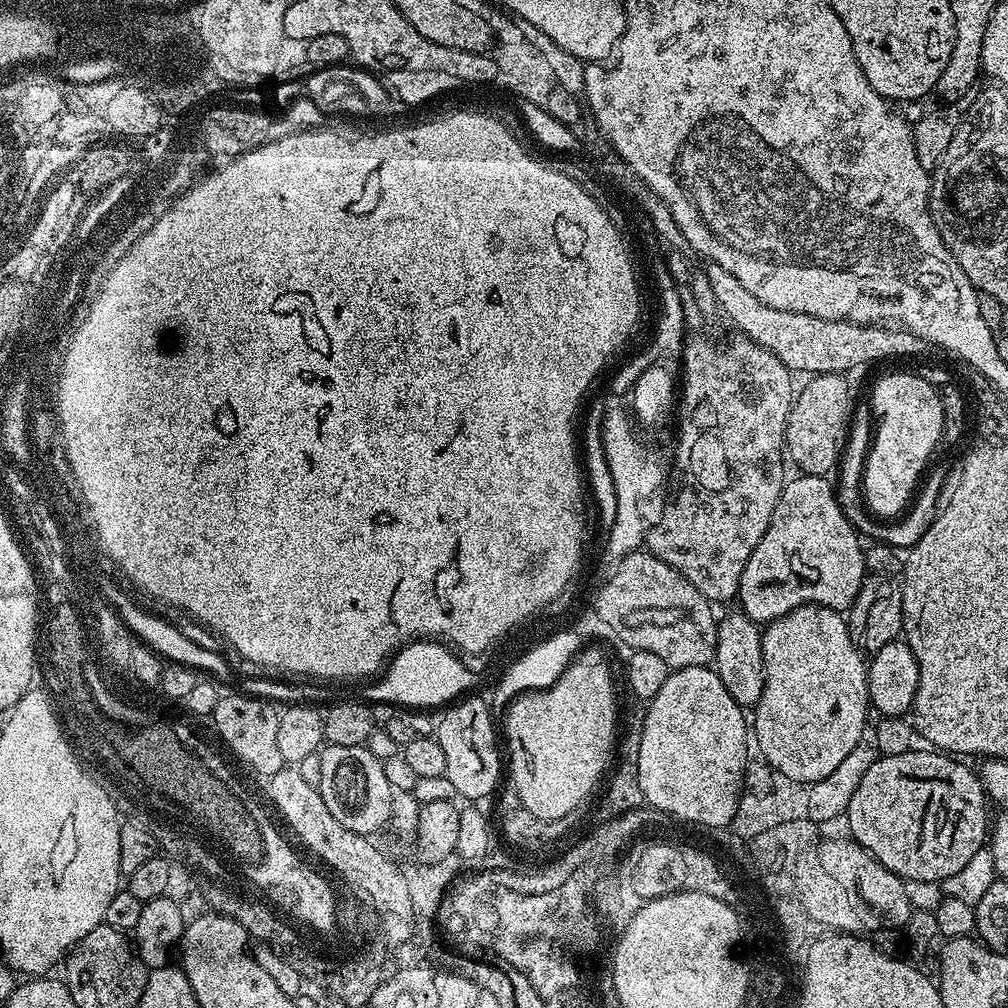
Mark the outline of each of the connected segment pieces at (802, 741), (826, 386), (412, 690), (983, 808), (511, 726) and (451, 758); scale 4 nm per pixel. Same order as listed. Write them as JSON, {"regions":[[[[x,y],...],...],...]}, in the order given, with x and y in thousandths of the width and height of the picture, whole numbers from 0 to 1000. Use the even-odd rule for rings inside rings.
{"regions":[[[[798,599],[795,603],[784,605],[776,613],[767,615],[756,627],[756,657],[758,658],[758,680],[756,681],[756,692],[754,697],[749,699],[748,707],[744,714],[744,722],[748,727],[748,738],[754,741],[753,748],[759,758],[767,761],[781,770],[790,771],[792,774],[799,774],[800,777],[808,778],[821,768],[826,767],[847,741],[854,738],[858,733],[857,720],[862,717],[861,703],[861,660],[859,658],[858,648],[847,641],[843,633],[840,614],[834,608],[828,607],[825,603],[812,601],[811,599]]],[[[815,370],[799,376],[798,386],[789,390],[786,406],[780,419],[780,452],[794,463],[800,472],[820,473],[821,467],[834,458],[841,427],[845,419],[847,396],[834,370]]],[[[410,636],[392,648],[378,670],[379,675],[364,683],[362,693],[368,697],[438,700],[463,688],[471,679],[472,671],[464,662],[463,658],[452,656],[449,646],[441,640],[432,636]]],[[[904,744],[897,748],[890,748],[887,751],[874,749],[869,753],[867,758],[859,765],[855,771],[855,776],[851,779],[851,784],[843,793],[842,802],[839,807],[839,814],[841,813],[841,821],[844,832],[854,837],[856,841],[862,845],[865,850],[873,856],[879,863],[883,863],[888,869],[893,870],[898,875],[910,873],[913,877],[925,877],[942,871],[942,867],[950,867],[950,863],[954,863],[954,859],[958,859],[958,855],[962,855],[962,851],[966,851],[966,847],[970,847],[972,841],[977,840],[978,834],[982,829],[982,810],[980,813],[981,795],[978,793],[976,780],[972,776],[971,769],[967,765],[964,766],[959,762],[959,757],[953,756],[951,753],[945,752],[943,749],[938,748],[932,744],[920,744],[921,746],[911,746]]],[[[594,642],[576,645],[568,652],[566,659],[561,664],[560,668],[549,677],[544,683],[536,683],[532,686],[519,687],[504,698],[502,705],[499,707],[498,726],[504,729],[504,742],[502,738],[502,750],[504,754],[508,754],[512,758],[512,778],[516,778],[516,790],[520,790],[520,797],[524,798],[524,802],[528,802],[528,806],[532,806],[532,810],[553,810],[559,814],[563,809],[586,788],[591,782],[591,777],[600,773],[601,767],[604,765],[605,759],[609,754],[609,743],[613,738],[613,725],[611,726],[611,683],[607,680],[607,667],[603,664],[603,655],[594,647]]],[[[467,690],[439,703],[440,711],[431,723],[431,729],[435,740],[438,740],[442,748],[442,770],[446,772],[453,791],[457,795],[460,793],[460,796],[480,796],[476,794],[482,793],[492,781],[492,785],[497,781],[498,742],[492,739],[494,718],[488,715],[490,707],[485,701],[485,695]]]]}

